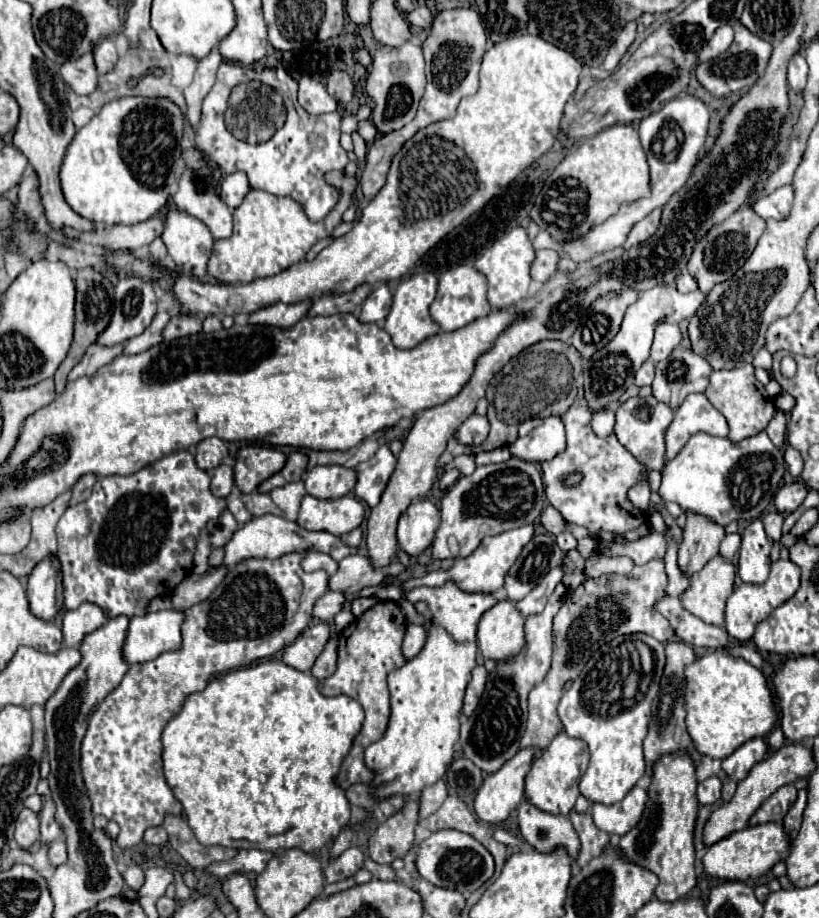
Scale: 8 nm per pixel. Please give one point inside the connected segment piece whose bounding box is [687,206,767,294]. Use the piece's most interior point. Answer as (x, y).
(723, 251)

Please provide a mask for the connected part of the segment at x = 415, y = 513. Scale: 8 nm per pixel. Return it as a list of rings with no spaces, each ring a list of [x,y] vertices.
[[[415,500],[399,518],[397,544],[409,556],[419,556],[433,542],[441,514],[431,500]]]

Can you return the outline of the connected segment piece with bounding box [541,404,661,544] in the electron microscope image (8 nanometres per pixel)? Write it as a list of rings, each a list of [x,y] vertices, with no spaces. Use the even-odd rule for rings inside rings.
[[[573,404],[563,414],[563,424],[567,430],[567,450],[561,456],[555,456],[553,460],[541,462],[547,500],[551,502],[551,506],[555,506],[561,512],[561,516],[567,522],[583,526],[591,534],[611,532],[613,542],[627,544],[629,540],[625,538],[625,534],[649,522],[647,520],[649,514],[641,508],[635,508],[627,498],[627,492],[641,480],[647,480],[651,488],[659,488],[661,474],[637,462],[633,454],[627,452],[615,436],[599,438],[591,428],[591,420],[593,420],[593,410],[587,404],[581,406]],[[575,470],[583,474],[583,482],[577,488],[565,488],[561,484],[561,478],[567,472]]]

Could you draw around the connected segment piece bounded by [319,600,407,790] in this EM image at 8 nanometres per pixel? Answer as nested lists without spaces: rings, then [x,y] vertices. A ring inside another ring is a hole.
[[[383,600],[377,602],[373,608],[369,608],[365,614],[361,614],[359,618],[355,618],[339,636],[339,660],[337,660],[337,670],[333,676],[325,678],[323,682],[319,682],[319,690],[323,696],[339,696],[345,694],[349,698],[355,698],[357,702],[361,702],[363,710],[365,710],[365,722],[361,732],[355,738],[353,750],[345,756],[339,776],[337,776],[337,784],[347,790],[351,784],[359,784],[359,782],[369,782],[373,778],[373,774],[365,768],[363,764],[363,750],[377,742],[385,728],[387,728],[387,720],[389,720],[389,690],[387,690],[387,674],[393,668],[399,668],[401,664],[405,664],[405,658],[401,654],[401,642],[405,636],[405,616],[401,614],[401,610],[397,608],[395,602],[391,600]]]

